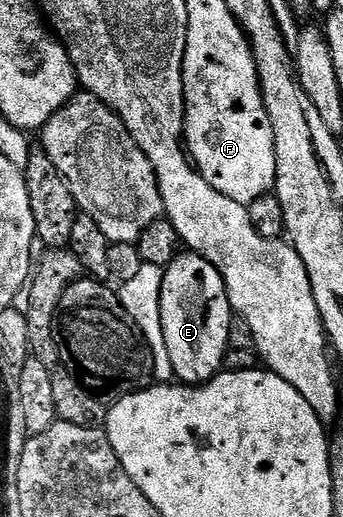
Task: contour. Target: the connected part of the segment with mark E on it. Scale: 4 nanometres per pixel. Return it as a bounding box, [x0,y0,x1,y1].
[162,251,234,386]

